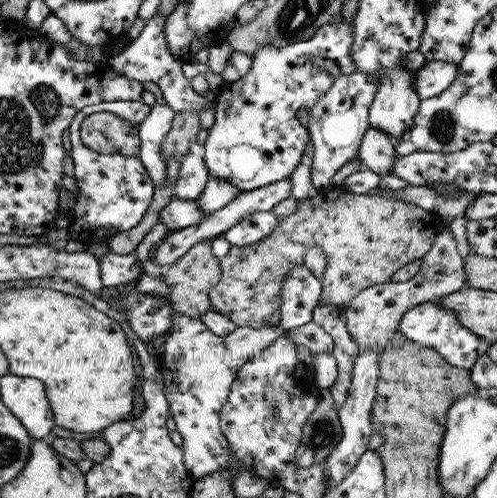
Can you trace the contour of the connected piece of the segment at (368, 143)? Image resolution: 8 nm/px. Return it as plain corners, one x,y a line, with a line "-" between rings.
368,126
361,145
358,158
362,160
364,168
377,173
379,179
391,174
391,167
395,165
395,141
385,131

